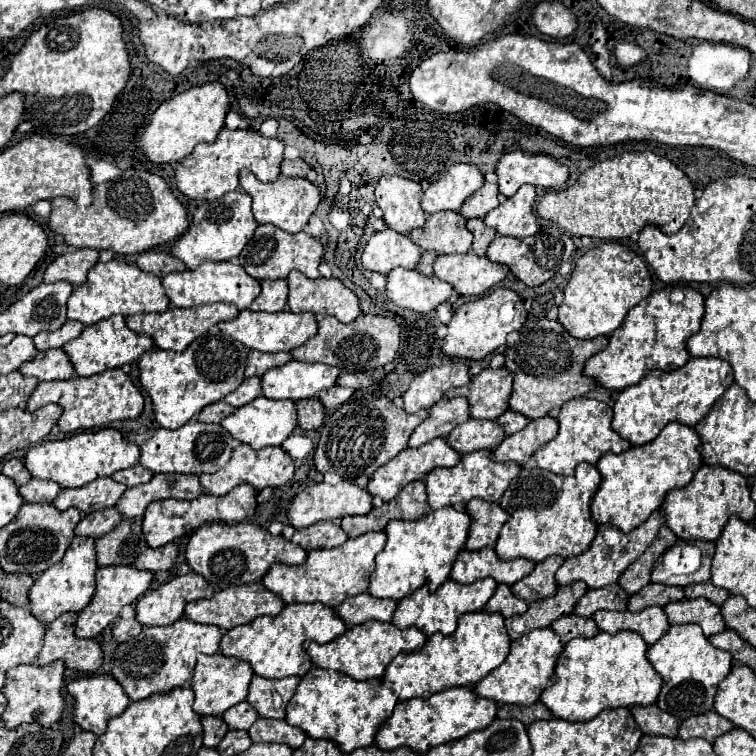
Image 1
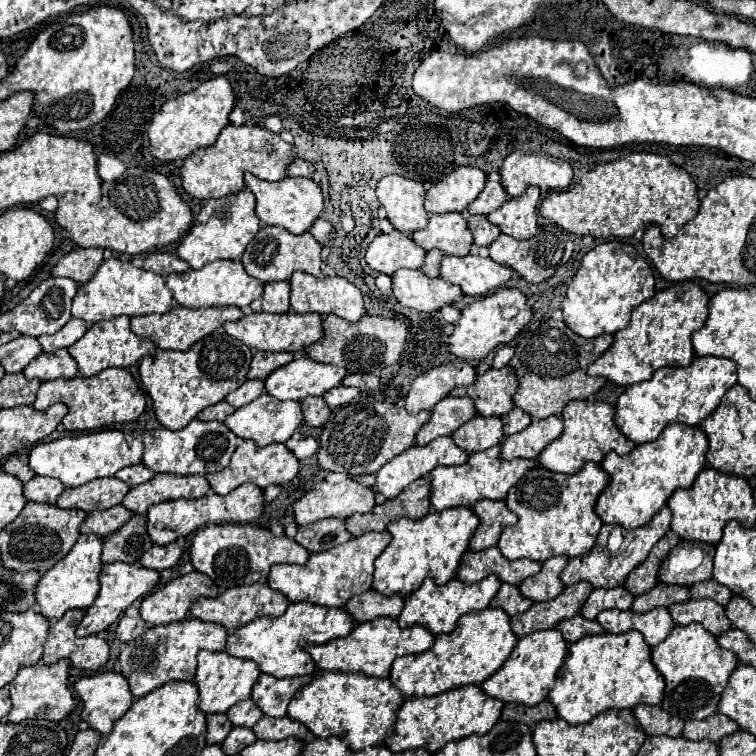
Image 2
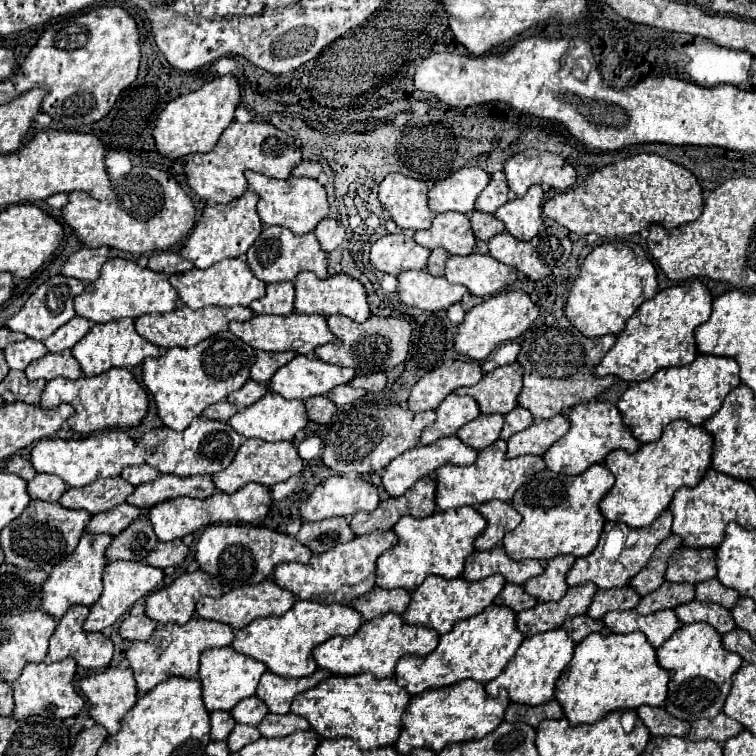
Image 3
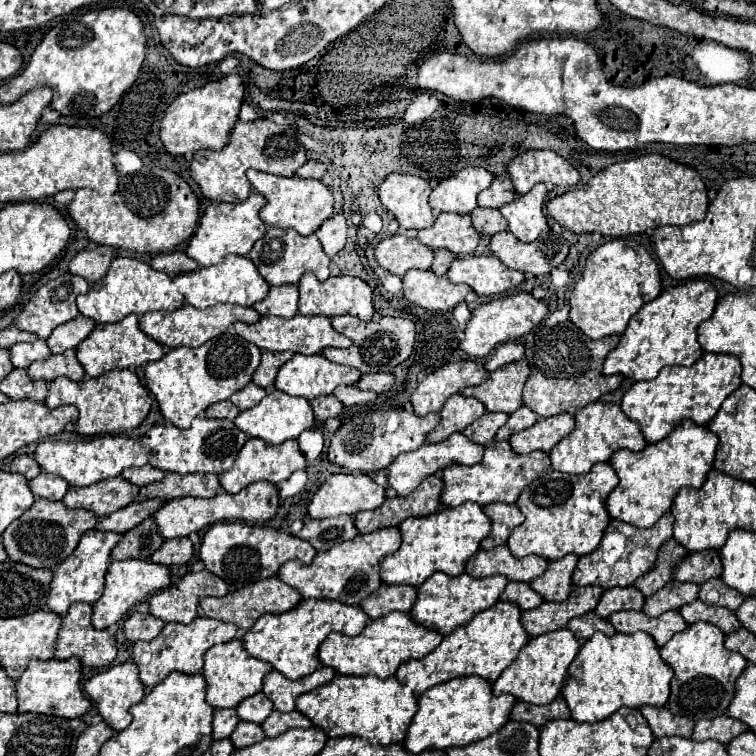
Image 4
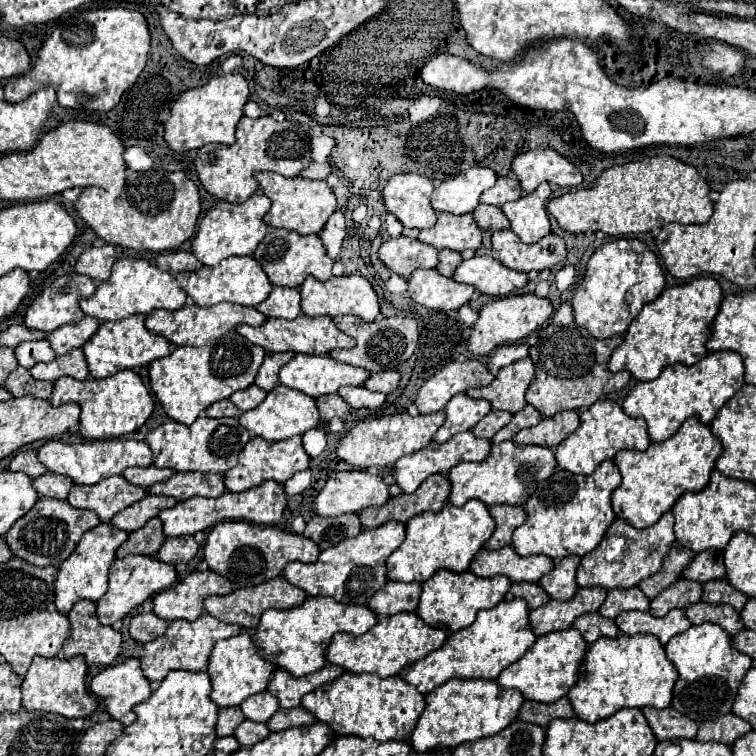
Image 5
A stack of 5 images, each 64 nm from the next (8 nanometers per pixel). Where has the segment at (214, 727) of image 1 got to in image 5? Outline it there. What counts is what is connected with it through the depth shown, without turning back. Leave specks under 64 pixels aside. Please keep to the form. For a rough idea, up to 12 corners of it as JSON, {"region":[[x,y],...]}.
{"region":[[240,706],[220,708],[216,734],[234,734],[244,714]]}

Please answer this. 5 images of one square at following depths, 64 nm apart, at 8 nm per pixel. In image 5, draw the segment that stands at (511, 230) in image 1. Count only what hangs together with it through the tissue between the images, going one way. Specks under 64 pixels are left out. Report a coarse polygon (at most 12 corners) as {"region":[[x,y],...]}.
{"region":[[550,184],[502,206],[510,228],[528,244],[552,232]]}

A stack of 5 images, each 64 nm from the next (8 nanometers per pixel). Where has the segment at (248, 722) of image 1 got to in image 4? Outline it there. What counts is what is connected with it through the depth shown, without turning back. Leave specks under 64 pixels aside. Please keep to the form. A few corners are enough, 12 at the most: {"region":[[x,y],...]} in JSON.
{"region":[[262,692],[238,704],[240,720],[262,724],[274,704]]}

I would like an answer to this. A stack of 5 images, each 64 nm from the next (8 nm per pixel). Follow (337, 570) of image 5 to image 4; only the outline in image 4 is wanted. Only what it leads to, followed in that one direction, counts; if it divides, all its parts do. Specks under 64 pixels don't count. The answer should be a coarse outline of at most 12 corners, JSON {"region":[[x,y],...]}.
{"region":[[396,526],[286,562],[278,578],[304,598],[358,606],[382,586]]}

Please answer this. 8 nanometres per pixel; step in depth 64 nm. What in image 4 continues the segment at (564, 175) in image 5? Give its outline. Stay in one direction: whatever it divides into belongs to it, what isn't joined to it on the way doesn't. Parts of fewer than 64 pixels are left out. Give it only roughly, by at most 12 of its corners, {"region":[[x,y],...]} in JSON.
{"region":[[552,150],[510,160],[518,194],[538,182],[560,188],[580,182],[578,170]]}

